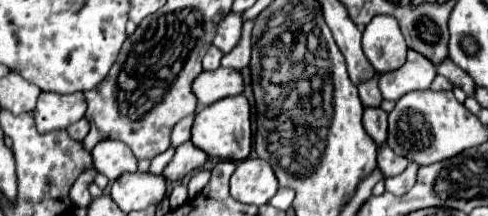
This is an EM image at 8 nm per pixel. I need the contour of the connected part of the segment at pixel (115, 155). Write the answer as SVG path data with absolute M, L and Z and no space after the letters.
M117 140L99 142L93 148L91 156L93 156L95 170L105 174L111 182L115 178L119 178L121 172L135 172L137 170L137 158L129 150L129 146L125 146L123 142L117 142Z

